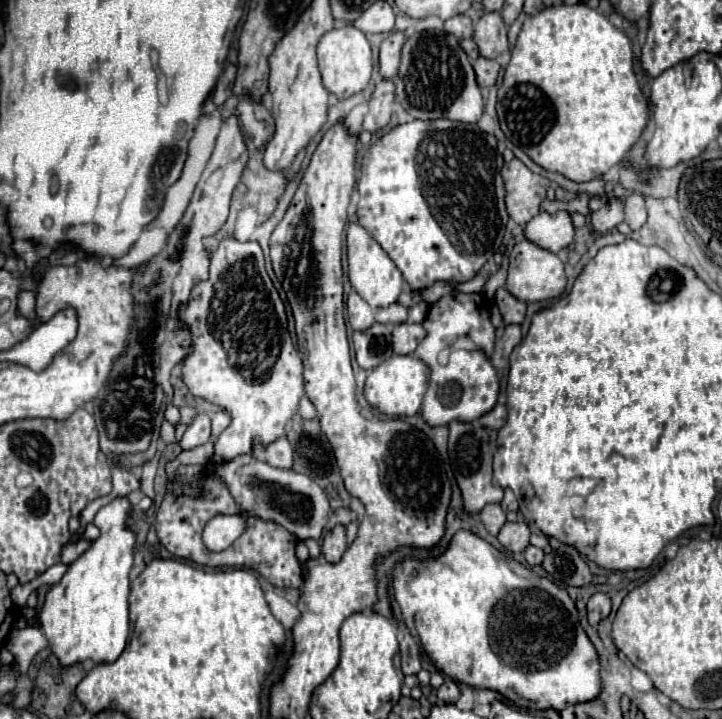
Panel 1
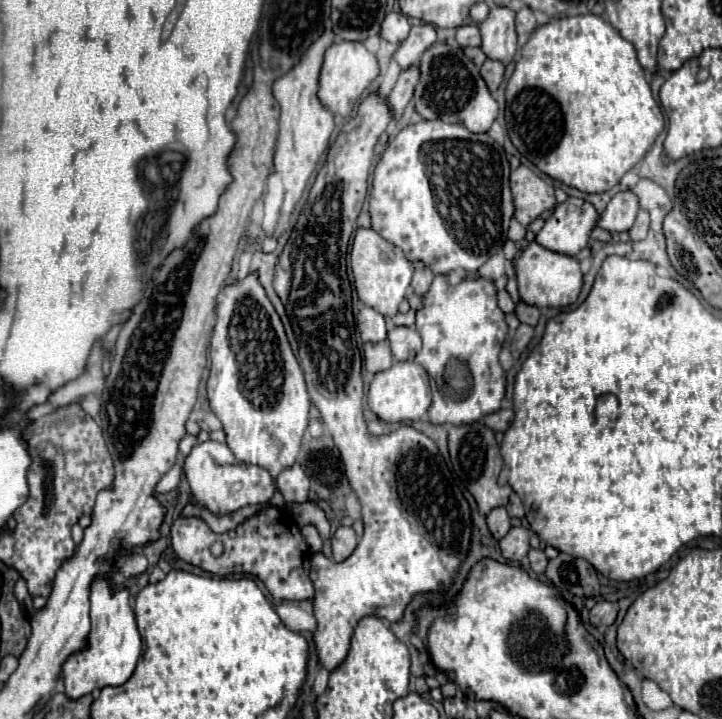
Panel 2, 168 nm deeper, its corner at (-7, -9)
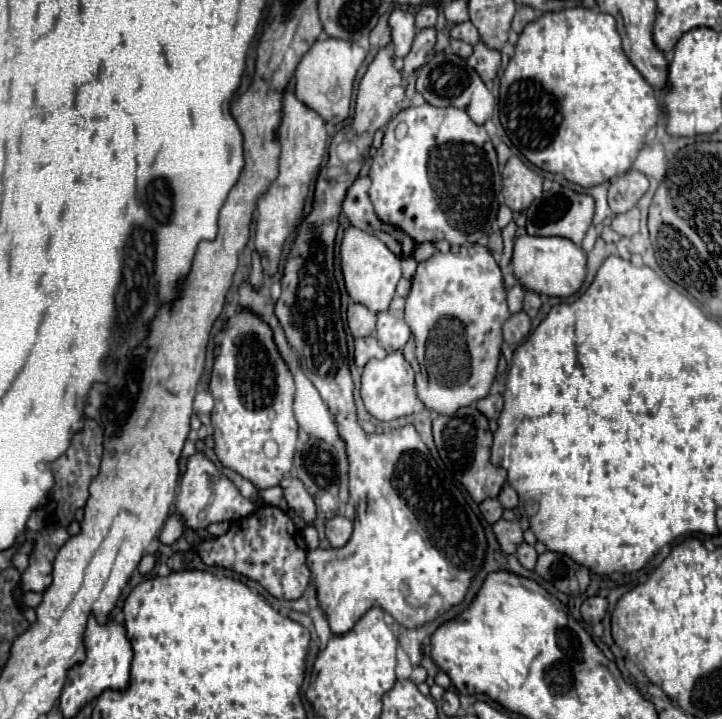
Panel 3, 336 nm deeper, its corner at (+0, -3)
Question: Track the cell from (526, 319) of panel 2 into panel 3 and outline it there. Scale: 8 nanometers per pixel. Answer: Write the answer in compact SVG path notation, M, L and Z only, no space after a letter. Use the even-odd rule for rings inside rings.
M525 292L525 300L523 300L523 310L531 316L531 318L535 318L537 316L537 312L539 312L539 308L541 308L541 296L537 294L537 292Z

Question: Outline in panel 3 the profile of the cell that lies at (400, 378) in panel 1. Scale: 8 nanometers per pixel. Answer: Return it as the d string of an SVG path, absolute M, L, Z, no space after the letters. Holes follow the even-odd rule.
M401 350L387 354L385 358L369 360L361 374L361 398L367 412L377 420L395 420L401 416L409 416L415 412L417 394L413 386L413 368L403 358Z

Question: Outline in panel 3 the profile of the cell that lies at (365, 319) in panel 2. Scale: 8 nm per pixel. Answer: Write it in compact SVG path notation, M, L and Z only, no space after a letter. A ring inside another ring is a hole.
M349 304L347 308L347 326L353 338L365 338L375 332L377 314L367 310L363 304Z

